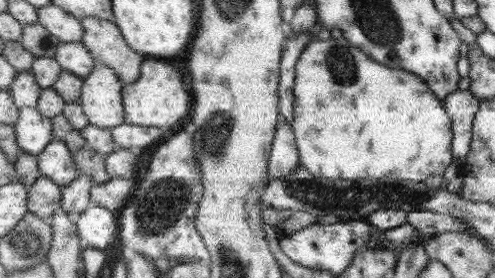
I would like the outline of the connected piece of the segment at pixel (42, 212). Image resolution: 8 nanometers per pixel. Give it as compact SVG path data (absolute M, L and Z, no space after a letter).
M39 176L31 186L28 209L41 220L50 221L53 212L61 208L61 188L45 176Z

